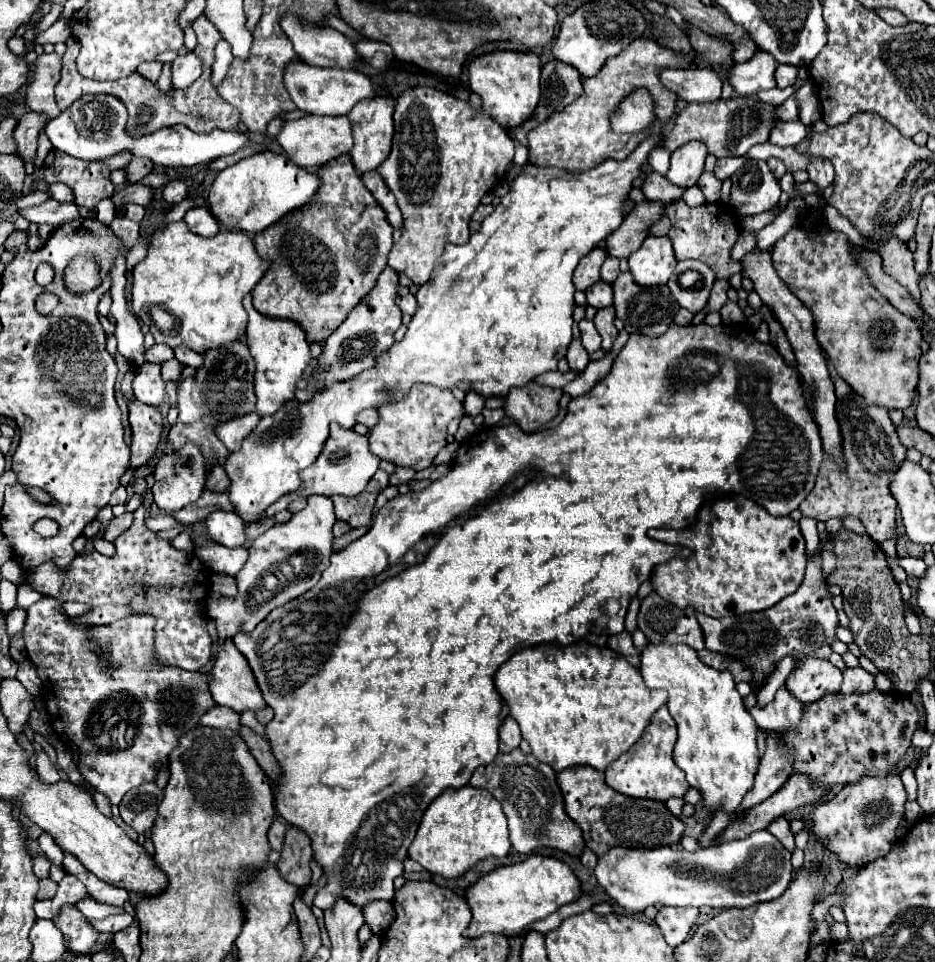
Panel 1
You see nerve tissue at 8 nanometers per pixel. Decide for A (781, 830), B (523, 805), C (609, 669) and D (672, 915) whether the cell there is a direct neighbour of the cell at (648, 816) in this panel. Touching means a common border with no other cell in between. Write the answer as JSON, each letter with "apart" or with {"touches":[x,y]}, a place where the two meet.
{"A":"apart","B":{"touches":[567,813]},"C":{"touches":[582,764]},"D":"apart"}

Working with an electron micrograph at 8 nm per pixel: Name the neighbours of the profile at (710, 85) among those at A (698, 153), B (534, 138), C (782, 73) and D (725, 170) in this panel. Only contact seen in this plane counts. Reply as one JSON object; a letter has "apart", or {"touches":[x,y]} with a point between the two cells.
{"A":"apart","B":{"touches":[672,68]},"C":"apart","D":"apart"}

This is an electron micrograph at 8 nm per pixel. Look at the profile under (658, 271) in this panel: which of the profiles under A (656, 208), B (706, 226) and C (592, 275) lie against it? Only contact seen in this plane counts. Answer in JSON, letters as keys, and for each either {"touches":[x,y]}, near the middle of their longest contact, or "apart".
{"A":{"touches":[638,247]},"B":{"touches":[672,247]},"C":"apart"}

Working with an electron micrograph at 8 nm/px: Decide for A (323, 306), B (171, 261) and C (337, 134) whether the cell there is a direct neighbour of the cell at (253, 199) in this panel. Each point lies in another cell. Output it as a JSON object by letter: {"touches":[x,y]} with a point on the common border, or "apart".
{"A":{"touches":[292,209]},"B":{"touches":[241,231]},"C":{"touches":[294,162]}}

